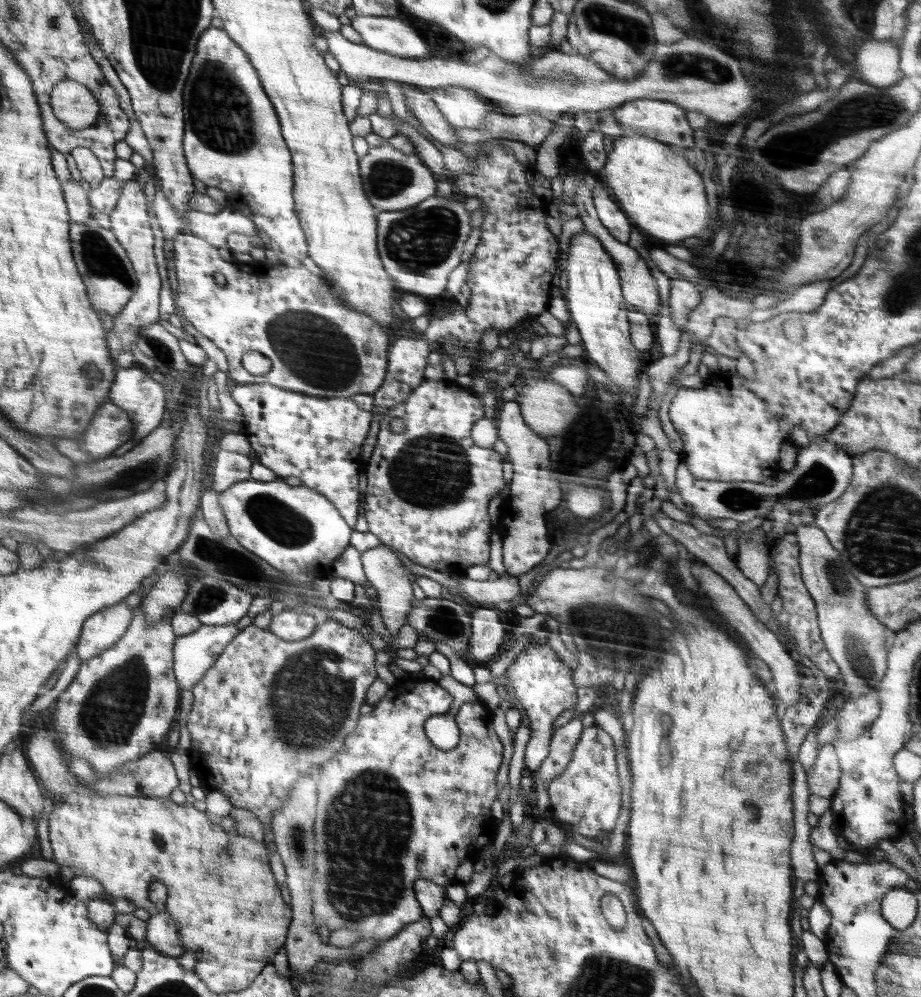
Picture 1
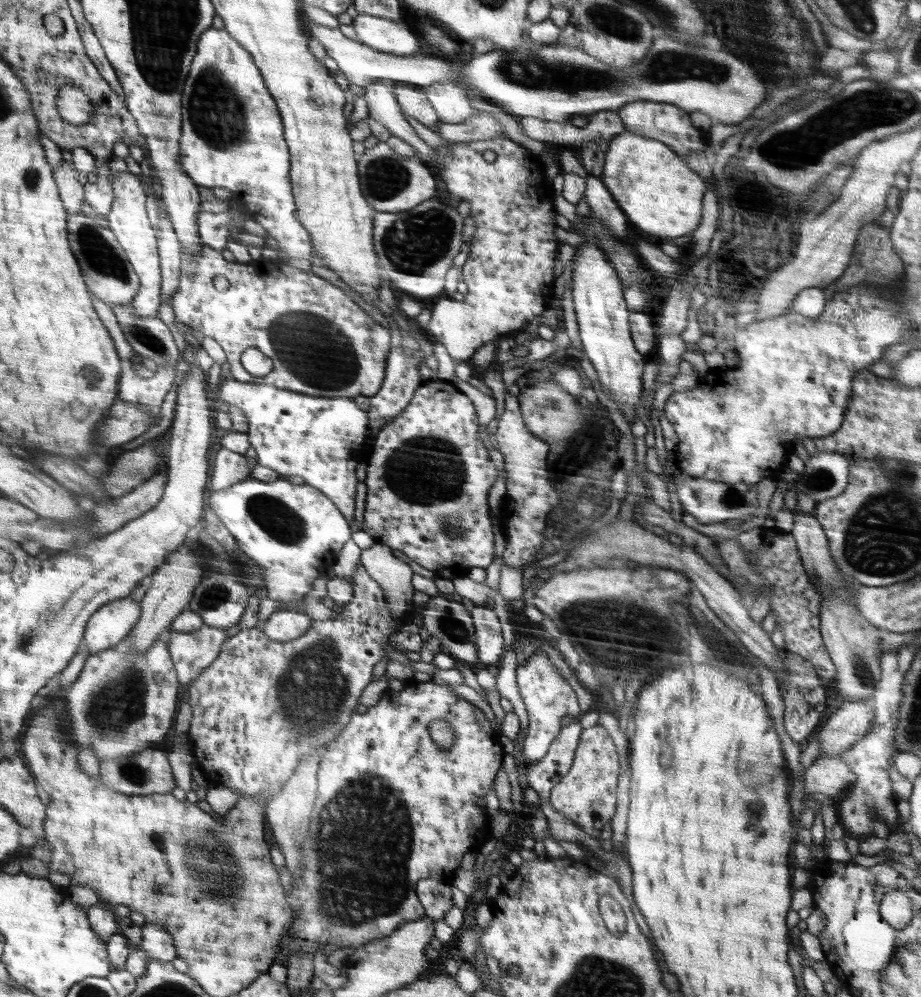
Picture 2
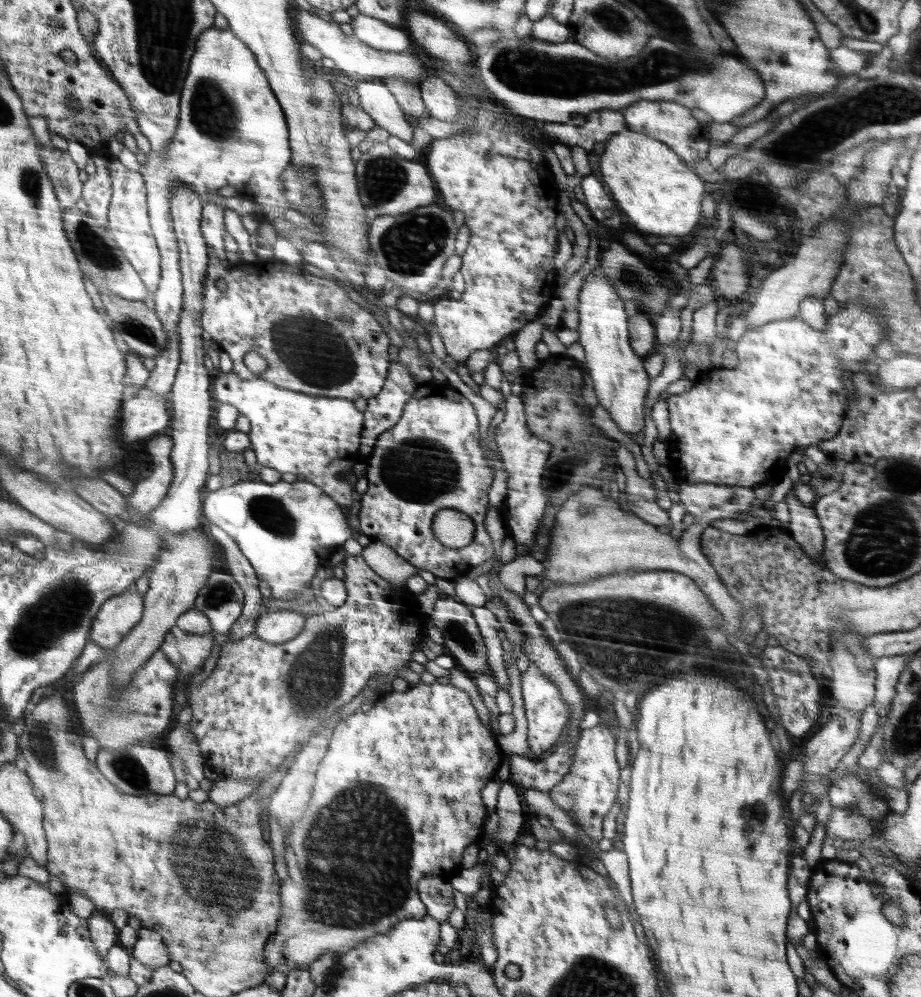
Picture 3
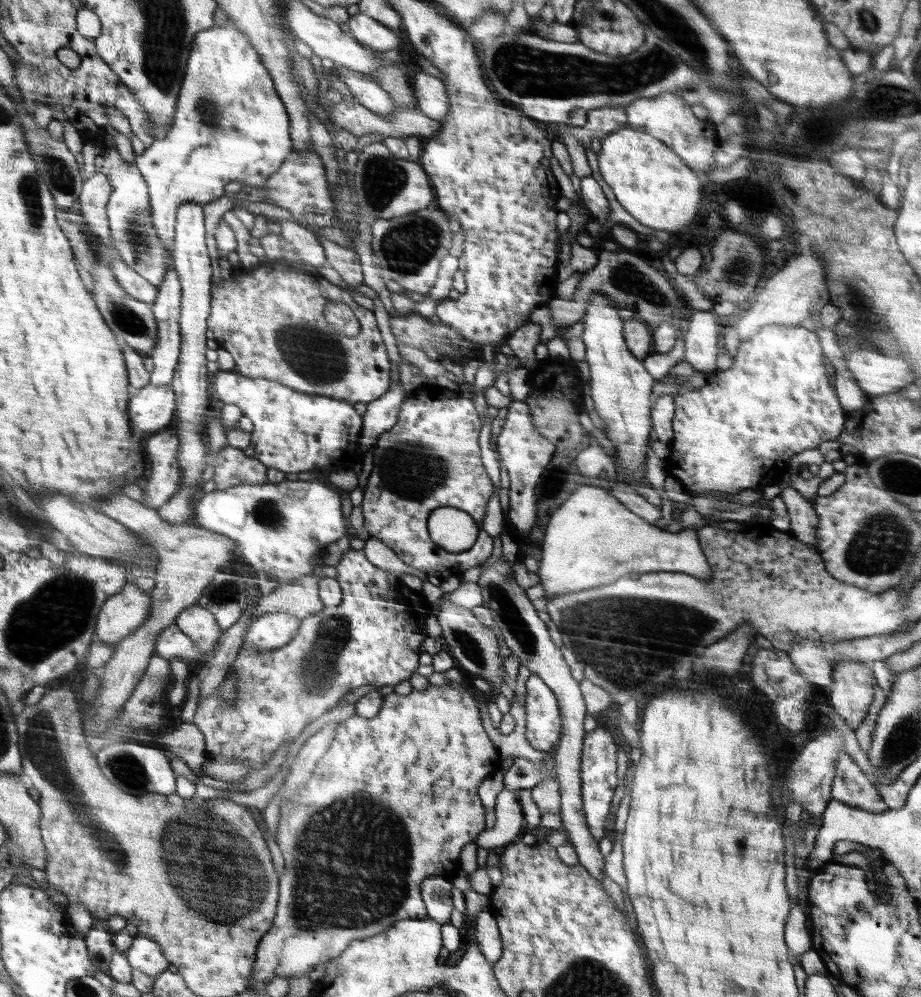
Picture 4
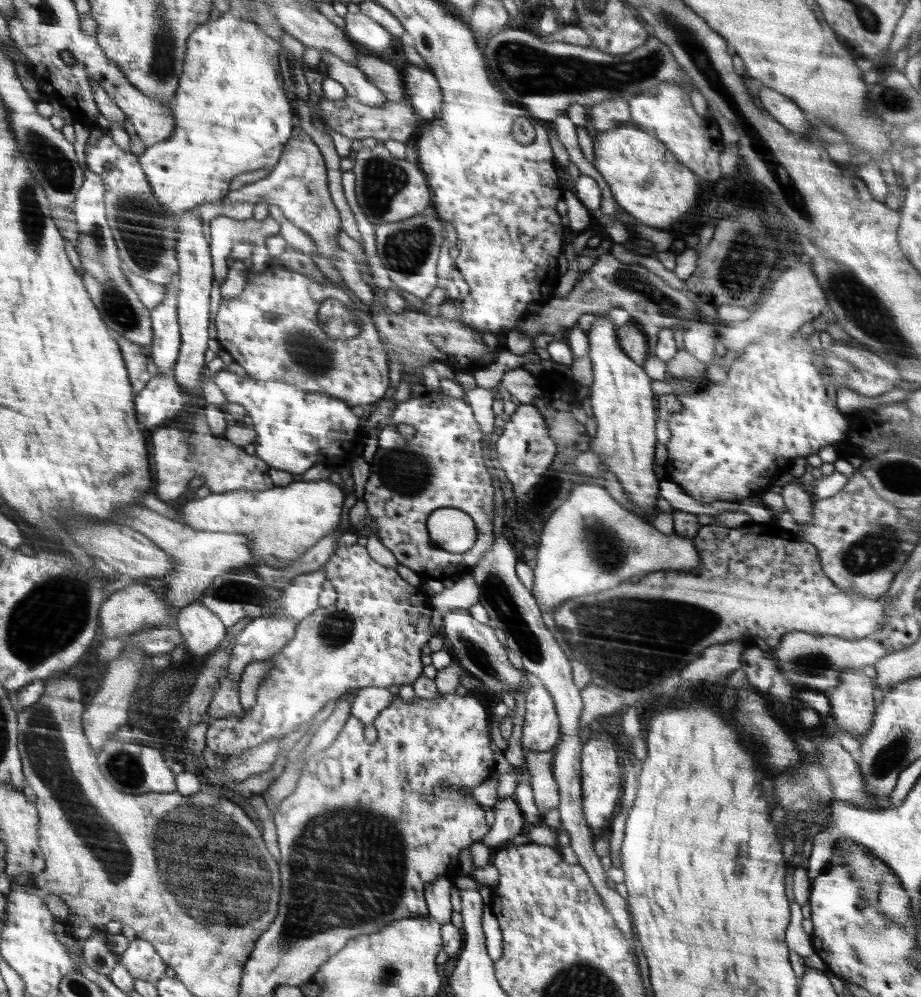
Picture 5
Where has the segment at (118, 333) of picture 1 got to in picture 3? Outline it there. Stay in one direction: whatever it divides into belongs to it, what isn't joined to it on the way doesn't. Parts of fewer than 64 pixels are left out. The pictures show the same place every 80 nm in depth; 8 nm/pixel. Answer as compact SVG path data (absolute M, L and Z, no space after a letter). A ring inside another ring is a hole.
M108 155L108 173L112 178L113 196L109 204L108 223L106 228L110 230L113 246L120 248L125 259L134 267L140 275L150 295L157 292L160 287L160 254L154 242L154 236L150 232L148 222L149 210L146 210L146 191L142 174L128 170L123 166L116 156Z

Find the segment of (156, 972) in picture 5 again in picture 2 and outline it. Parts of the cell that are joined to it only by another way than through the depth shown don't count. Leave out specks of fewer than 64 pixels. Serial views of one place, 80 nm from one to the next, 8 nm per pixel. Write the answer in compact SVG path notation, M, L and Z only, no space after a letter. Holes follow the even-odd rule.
M148 922L141 929L142 940L138 947L147 956L147 960L155 958L166 962L177 957L173 938L164 930L162 924Z

